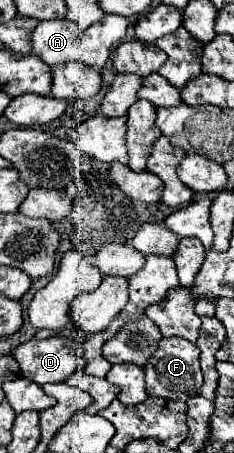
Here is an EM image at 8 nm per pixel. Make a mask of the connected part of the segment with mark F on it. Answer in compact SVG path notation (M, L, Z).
M162 337L156 353L148 359L146 367L146 393L150 397L164 397L174 401L188 401L190 395L196 395L202 385L202 369L200 369L200 349L178 337Z

